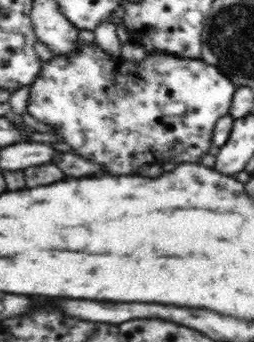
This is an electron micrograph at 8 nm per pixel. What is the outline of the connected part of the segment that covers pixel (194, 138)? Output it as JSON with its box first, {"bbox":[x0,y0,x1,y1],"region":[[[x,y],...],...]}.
{"bbox":[26,41,236,176],"region":[[[79,41],[79,47],[71,51],[69,55],[54,55],[51,61],[42,63],[39,75],[35,77],[34,82],[30,84],[29,101],[26,112],[30,113],[39,121],[49,126],[49,132],[59,134],[61,141],[71,146],[71,152],[77,154],[91,162],[101,164],[100,174],[111,174],[114,176],[139,174],[142,164],[153,162],[158,165],[171,162],[175,165],[189,162],[200,163],[201,156],[207,151],[213,152],[211,145],[212,131],[219,118],[230,113],[231,101],[235,95],[236,85],[231,82],[226,75],[223,75],[215,66],[205,63],[201,59],[189,59],[175,57],[174,55],[164,54],[162,51],[149,53],[140,62],[124,60],[121,56],[111,56],[105,50],[100,49],[96,42],[84,43]]]}

